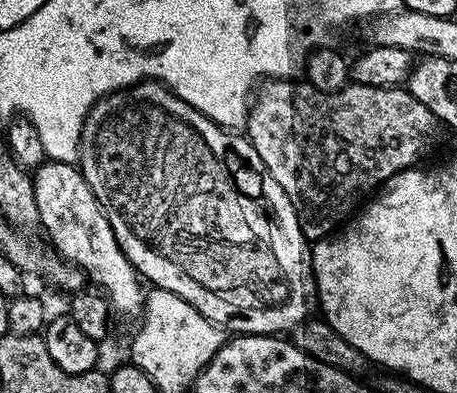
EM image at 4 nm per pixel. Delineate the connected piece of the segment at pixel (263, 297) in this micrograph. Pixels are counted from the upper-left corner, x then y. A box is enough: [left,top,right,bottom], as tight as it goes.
[77,80,316,336]

